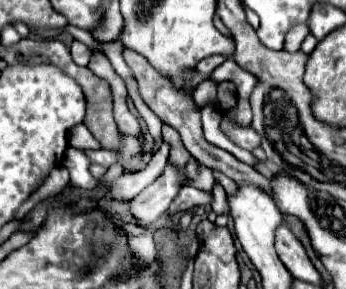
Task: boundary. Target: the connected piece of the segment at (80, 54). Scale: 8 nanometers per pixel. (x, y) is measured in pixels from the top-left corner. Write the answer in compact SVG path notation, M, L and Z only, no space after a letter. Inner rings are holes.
M73 40L73 42L71 42L71 46L69 46L69 52L71 52L71 56L73 56L75 64L79 64L79 66L87 66L87 64L89 64L91 50L89 50L83 42Z

